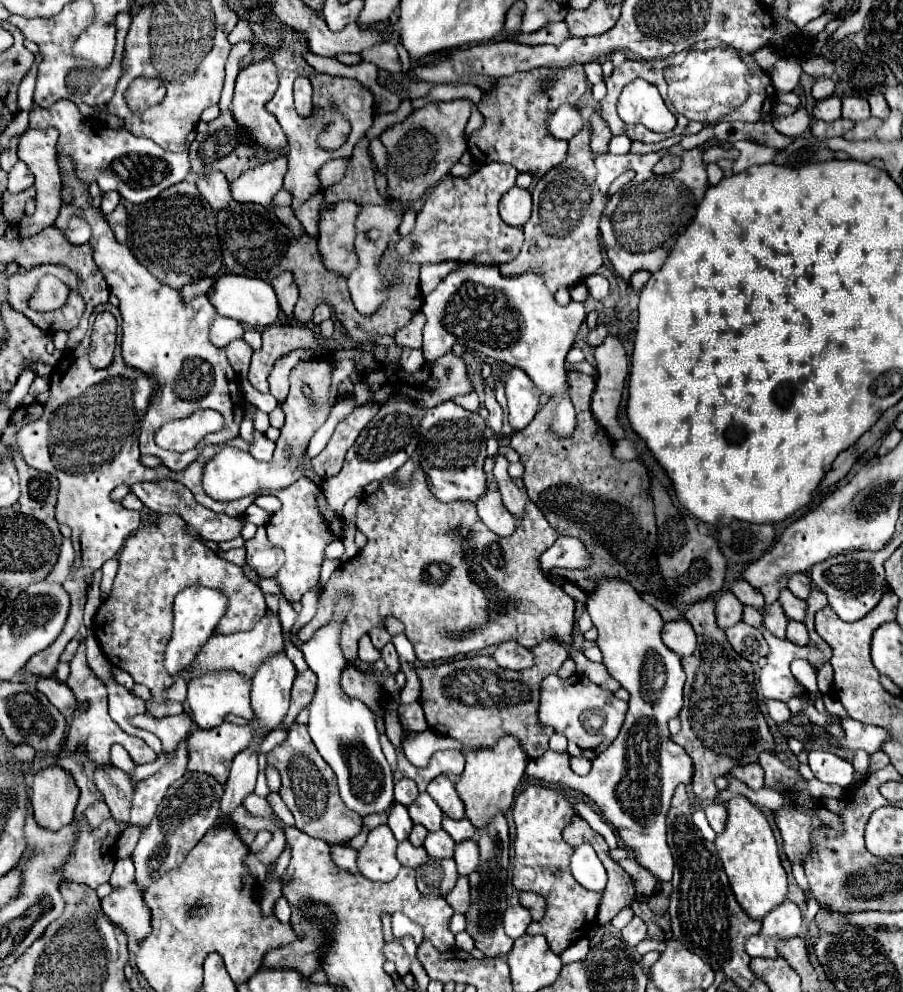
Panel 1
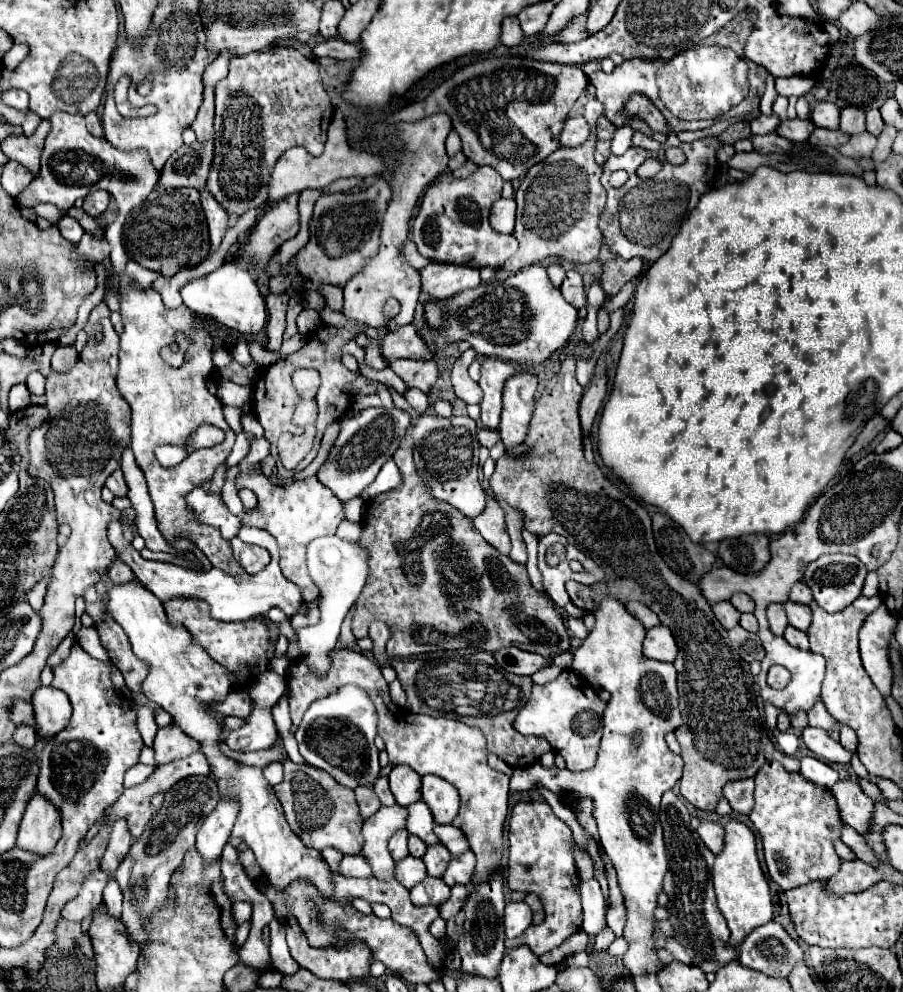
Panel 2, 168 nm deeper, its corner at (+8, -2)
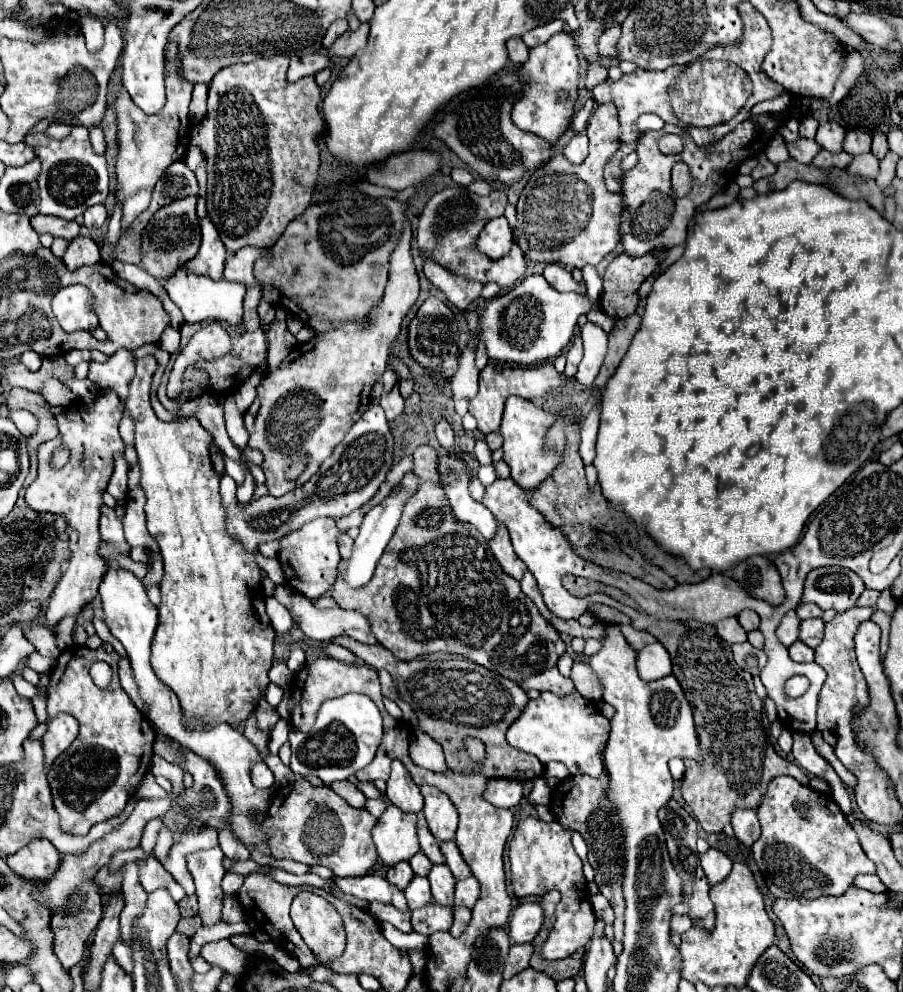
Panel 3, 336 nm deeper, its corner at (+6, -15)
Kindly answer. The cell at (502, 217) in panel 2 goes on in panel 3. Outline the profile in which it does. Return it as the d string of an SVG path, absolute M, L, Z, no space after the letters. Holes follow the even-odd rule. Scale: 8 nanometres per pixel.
M505 216L489 220L477 238L477 248L491 260L503 258L511 250L511 246L513 246L513 228L509 226Z

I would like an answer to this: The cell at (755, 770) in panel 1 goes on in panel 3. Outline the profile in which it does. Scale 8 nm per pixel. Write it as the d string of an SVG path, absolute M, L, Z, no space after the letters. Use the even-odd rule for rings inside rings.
M737 808L731 814L731 824L735 830L735 838L739 842L743 842L745 846L751 846L757 838L759 838L759 820L757 820L757 812L751 808Z

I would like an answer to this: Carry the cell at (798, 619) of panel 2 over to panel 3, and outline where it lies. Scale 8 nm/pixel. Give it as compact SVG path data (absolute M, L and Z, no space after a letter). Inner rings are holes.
M809 618L801 622L799 640L805 642L809 648L815 648L823 638L823 620L821 618Z

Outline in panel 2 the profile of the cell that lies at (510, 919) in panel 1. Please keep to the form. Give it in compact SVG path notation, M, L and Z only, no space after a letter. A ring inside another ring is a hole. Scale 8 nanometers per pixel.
M511 901L511 903L507 903L505 917L503 917L505 935L507 937L521 935L531 925L531 917L533 917L533 911L531 911L531 907L525 901L519 901L519 903Z

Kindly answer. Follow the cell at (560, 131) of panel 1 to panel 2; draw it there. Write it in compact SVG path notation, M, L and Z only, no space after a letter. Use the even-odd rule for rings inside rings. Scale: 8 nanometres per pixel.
M579 115L579 117L571 117L565 121L565 127L559 139L563 147L579 147L589 139L589 133L591 133L589 123Z

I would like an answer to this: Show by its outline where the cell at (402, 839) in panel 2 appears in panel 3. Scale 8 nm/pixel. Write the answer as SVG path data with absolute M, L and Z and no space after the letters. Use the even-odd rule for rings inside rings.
M399 862L399 864L395 864L395 866L391 866L391 868L387 870L387 880L389 880L391 884L395 884L399 890L405 890L413 876L415 876L415 874L413 874L409 862Z

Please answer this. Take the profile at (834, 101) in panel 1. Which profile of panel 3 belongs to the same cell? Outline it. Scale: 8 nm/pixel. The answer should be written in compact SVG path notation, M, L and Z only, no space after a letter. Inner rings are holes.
M837 122L821 124L815 136L817 144L829 152L839 152L843 146L843 138L845 138L845 130Z

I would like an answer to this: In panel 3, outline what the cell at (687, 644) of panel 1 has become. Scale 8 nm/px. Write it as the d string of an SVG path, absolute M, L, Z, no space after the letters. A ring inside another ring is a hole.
M653 642L653 644L647 644L643 650L639 650L637 670L645 682L659 680L671 674L671 658L669 658L669 652L663 648L663 644Z

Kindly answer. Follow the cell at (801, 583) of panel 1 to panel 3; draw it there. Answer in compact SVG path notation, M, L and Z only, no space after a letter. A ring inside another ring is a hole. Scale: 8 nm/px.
M811 602L801 604L795 612L797 612L797 616L799 616L801 620L807 620L807 618L821 618L821 614L823 614L823 610L819 610L817 604L811 604Z

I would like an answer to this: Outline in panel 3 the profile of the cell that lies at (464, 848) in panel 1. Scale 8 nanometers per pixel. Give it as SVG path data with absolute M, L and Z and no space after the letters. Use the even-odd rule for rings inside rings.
M469 876L467 880L459 880L455 884L455 906L467 906L473 908L479 898L479 882L475 876Z

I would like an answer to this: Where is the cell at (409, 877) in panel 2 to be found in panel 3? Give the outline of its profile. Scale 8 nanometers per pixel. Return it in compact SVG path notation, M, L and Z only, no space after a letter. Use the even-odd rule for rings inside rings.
M415 876L411 880L411 884L407 886L407 890L403 890L403 892L405 892L405 898L407 898L409 910L417 910L417 908L421 908L421 906L425 906L425 904L429 904L433 900L429 880L423 878L423 876L421 878Z

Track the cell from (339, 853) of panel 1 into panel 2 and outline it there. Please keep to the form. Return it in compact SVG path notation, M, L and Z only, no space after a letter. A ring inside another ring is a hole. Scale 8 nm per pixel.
M345 855L339 865L343 877L373 877L373 871L363 855Z

